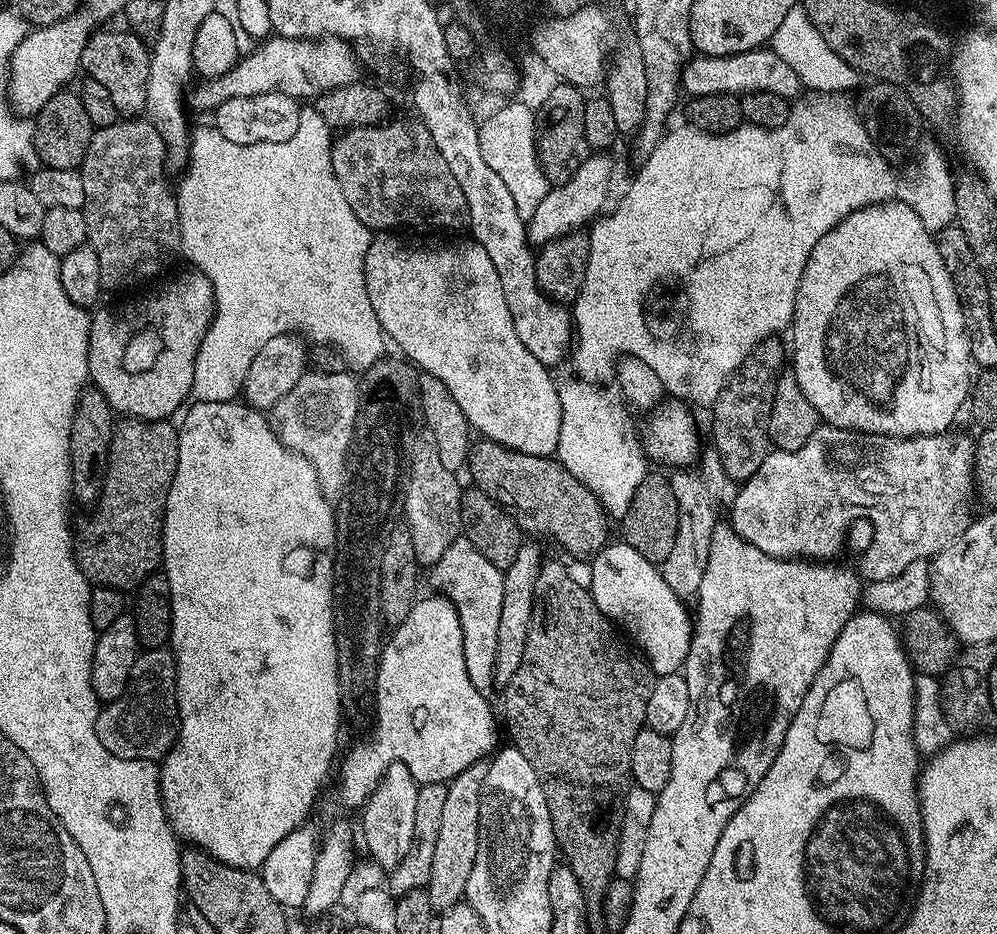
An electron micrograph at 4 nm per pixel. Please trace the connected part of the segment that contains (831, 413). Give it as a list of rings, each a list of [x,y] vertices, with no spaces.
[[[896,203],[871,204],[862,210],[852,212],[842,222],[838,222],[838,226],[830,229],[825,236],[818,238],[818,246],[810,250],[810,258],[806,262],[802,282],[798,286],[790,325],[790,333],[792,332],[790,370],[796,376],[798,386],[802,386],[802,394],[806,394],[806,402],[814,406],[814,410],[825,424],[854,432],[869,432],[897,438],[939,436],[951,429],[948,427],[955,422],[960,406],[967,405],[970,400],[974,379],[970,342],[966,334],[962,306],[956,293],[956,281],[946,270],[946,262],[942,262],[942,254],[938,254],[933,233],[927,232],[922,226],[920,216],[911,205],[904,206]]]

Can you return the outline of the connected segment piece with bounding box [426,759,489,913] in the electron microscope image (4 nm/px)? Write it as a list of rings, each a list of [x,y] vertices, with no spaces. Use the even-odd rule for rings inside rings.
[[[487,759],[476,760],[466,766],[462,774],[447,781],[446,803],[442,809],[438,842],[434,845],[434,863],[426,889],[437,913],[444,912],[465,899],[466,882],[470,882],[470,870],[474,870],[474,858],[478,858],[478,818],[488,766]]]

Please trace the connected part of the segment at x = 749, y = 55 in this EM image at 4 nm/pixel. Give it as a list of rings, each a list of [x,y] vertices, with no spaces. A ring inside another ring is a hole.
[[[764,46],[755,52],[739,52],[733,56],[697,55],[685,64],[680,73],[680,83],[683,91],[692,98],[714,94],[740,96],[747,92],[773,92],[785,98],[796,98],[802,92],[798,74],[794,74],[794,70],[790,70],[790,66],[786,66],[776,52]]]

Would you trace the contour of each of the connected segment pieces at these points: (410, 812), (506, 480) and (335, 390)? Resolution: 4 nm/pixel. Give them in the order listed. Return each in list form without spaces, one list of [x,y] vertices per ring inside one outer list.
[[[397,762],[388,765],[380,784],[363,804],[364,817],[360,824],[364,827],[364,844],[368,847],[367,855],[379,868],[391,870],[406,858],[406,850],[410,850],[410,842],[414,842],[414,809],[418,807],[419,789],[407,766]]]
[[[480,438],[468,453],[466,472],[472,475],[471,483],[498,501],[514,517],[521,533],[529,537],[548,535],[570,555],[585,558],[595,556],[609,543],[610,517],[599,497],[552,456],[522,454]]]
[[[315,370],[305,371],[302,378],[298,378],[298,386],[290,390],[290,394],[282,394],[282,398],[270,410],[270,423],[276,437],[286,445],[292,452],[304,456],[318,474],[320,489],[329,502],[339,501],[344,495],[350,479],[350,460],[348,464],[348,451],[354,448],[354,437],[356,435],[356,419],[362,393],[357,377],[348,376],[347,371],[342,372],[317,372]]]

